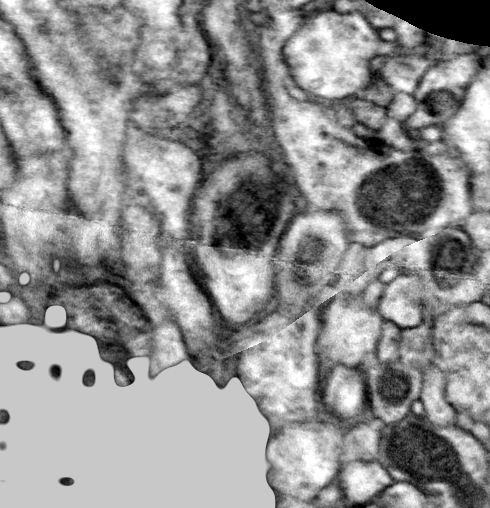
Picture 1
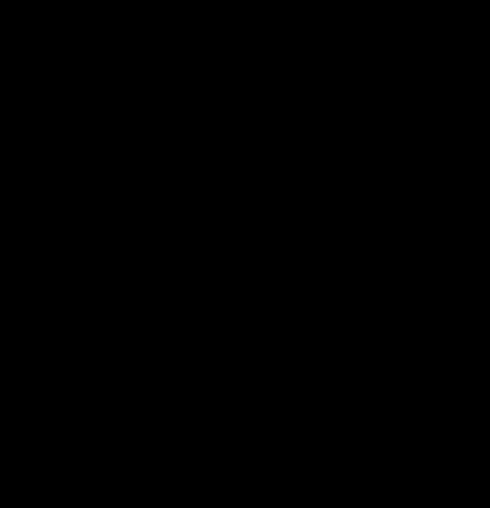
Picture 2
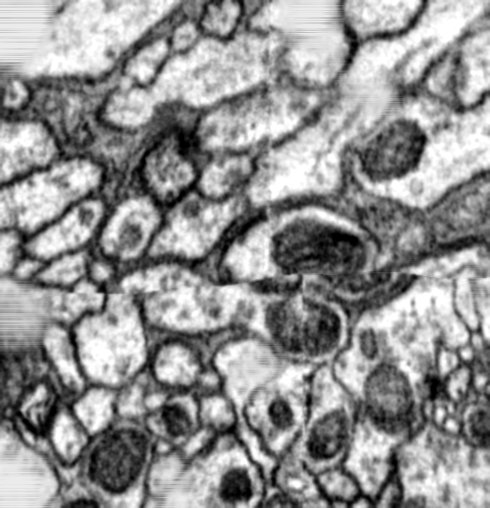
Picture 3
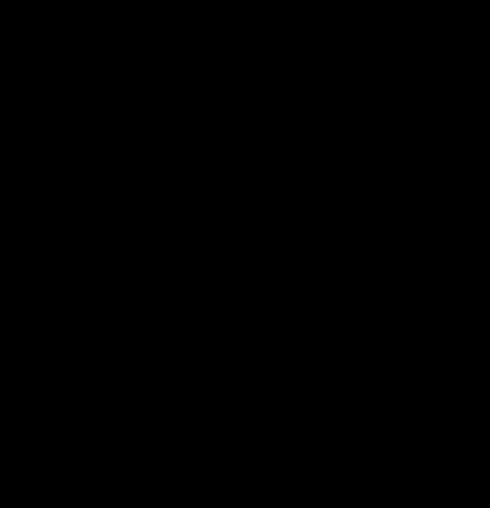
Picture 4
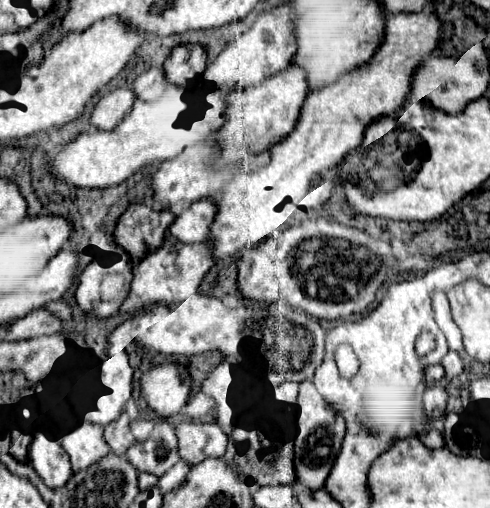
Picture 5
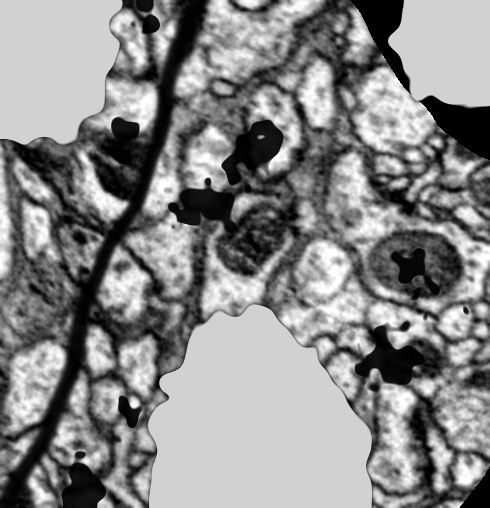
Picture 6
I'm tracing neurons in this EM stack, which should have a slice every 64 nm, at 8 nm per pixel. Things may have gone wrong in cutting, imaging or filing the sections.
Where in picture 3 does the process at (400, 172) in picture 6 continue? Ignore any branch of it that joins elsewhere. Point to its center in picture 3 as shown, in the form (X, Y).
(457, 386)

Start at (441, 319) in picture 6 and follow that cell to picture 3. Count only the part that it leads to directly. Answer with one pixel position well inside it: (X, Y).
(335, 484)

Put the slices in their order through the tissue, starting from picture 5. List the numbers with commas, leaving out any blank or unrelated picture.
5, 3, 1, 6

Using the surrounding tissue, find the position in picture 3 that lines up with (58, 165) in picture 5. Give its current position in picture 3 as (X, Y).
(82, 115)

